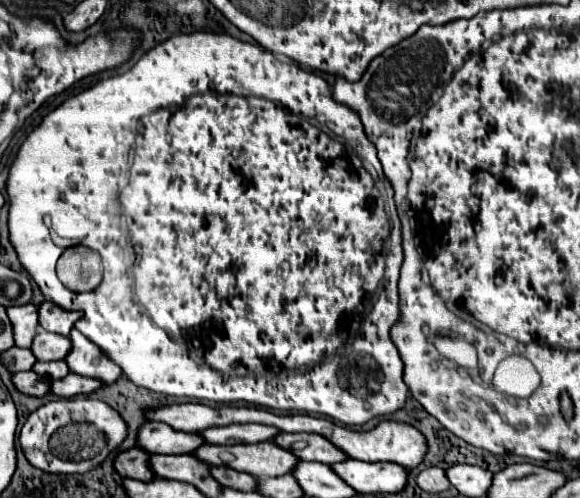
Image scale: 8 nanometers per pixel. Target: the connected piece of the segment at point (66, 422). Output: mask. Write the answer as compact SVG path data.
M74 397L58 399L32 411L20 431L20 447L26 459L48 473L86 473L100 465L126 437L122 417L102 401Z

